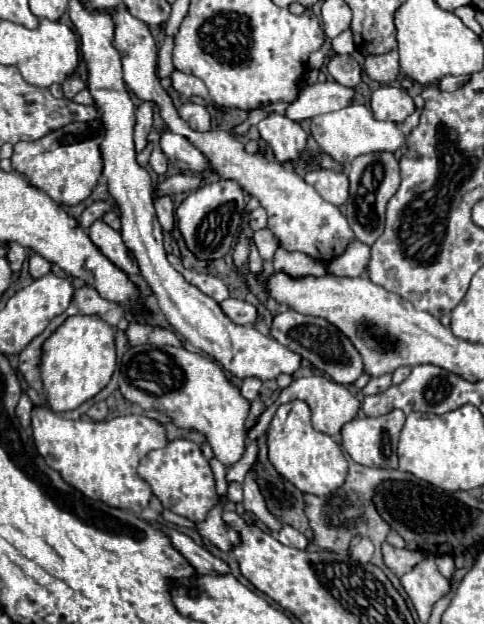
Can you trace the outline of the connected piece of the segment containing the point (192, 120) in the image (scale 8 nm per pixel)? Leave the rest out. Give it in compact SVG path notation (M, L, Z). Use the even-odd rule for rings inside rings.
M193 102L183 104L179 108L179 116L183 120L187 120L193 130L201 130L203 132L203 130L209 130L209 126L211 126L211 116L209 116L207 108L201 106L201 104L193 104Z

